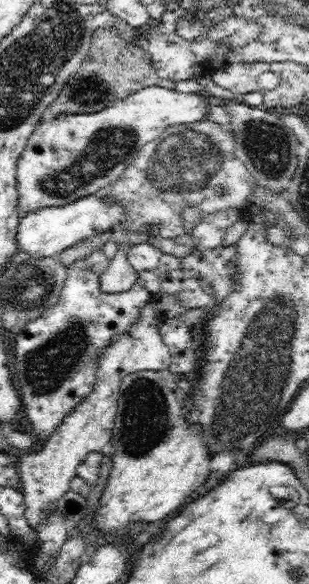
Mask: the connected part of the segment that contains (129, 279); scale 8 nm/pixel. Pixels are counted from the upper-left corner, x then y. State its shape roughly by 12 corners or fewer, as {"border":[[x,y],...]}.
{"border":[[131,242],[118,245],[99,277],[103,292],[127,291],[138,271],[126,261]]}

